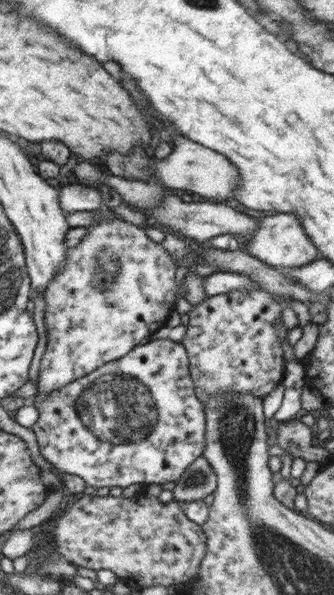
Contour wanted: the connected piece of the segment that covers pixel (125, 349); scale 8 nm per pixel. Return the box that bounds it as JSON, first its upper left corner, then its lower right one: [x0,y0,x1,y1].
[37,213,177,394]

